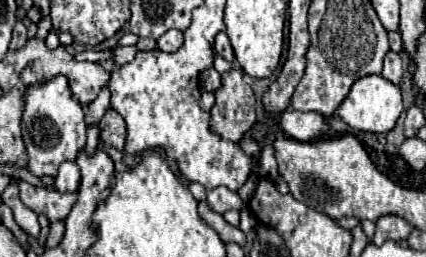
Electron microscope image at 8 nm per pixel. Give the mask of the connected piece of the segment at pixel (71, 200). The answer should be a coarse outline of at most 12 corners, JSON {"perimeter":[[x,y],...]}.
{"perimeter":[[19,180],[19,196],[35,214],[65,220],[77,194]]}

